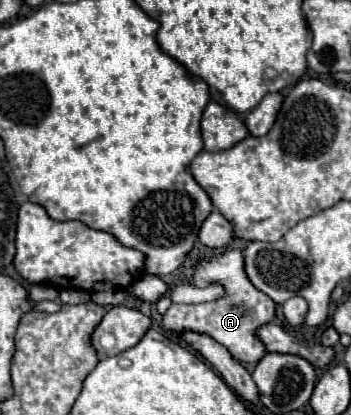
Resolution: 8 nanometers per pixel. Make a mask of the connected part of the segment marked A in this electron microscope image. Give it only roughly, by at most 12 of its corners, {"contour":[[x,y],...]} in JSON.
{"contour":[[240,248],[202,256],[196,286],[224,296],[172,304],[166,330],[206,334],[240,364],[266,356],[256,328],[276,304],[244,272]]}

